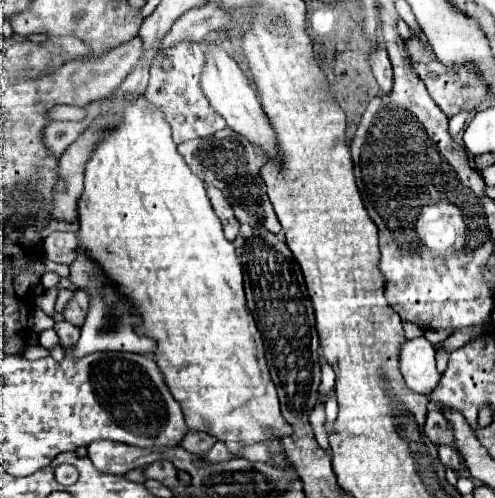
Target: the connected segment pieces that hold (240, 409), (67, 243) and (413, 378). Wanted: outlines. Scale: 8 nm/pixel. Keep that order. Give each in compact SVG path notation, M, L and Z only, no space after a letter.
M135 94L133 100L127 100L125 106L119 112L121 122L115 126L107 126L101 132L101 140L95 144L95 148L89 154L89 160L85 164L85 190L83 196L79 200L77 212L79 212L79 246L85 248L85 252L89 252L89 256L93 260L97 260L101 264L101 268L105 268L105 272L109 274L109 278L113 278L113 282L117 282L121 286L121 292L125 296L129 296L129 300L133 300L135 310L141 314L143 318L143 326L137 328L139 334L145 334L149 338L153 338L157 342L157 350L155 350L155 360L161 366L161 372L165 376L165 382L173 394L173 398L181 404L183 414L185 414L185 422L191 430L201 430L207 434L213 434L217 440L223 440L231 452L237 452L241 448L241 444L253 444L253 442L265 442L265 438L273 436L273 438L281 438L281 436L289 436L291 434L291 426L285 422L285 418L281 416L279 410L279 398L277 398L277 388L271 380L267 362L265 362L265 350L263 350L263 340L261 334L255 326L255 320L247 308L245 302L245 292L243 292L243 270L241 270L241 260L237 258L237 250L235 246L225 238L223 228L221 228L221 220L217 218L217 214L211 208L211 202L207 198L205 192L205 182L199 180L187 166L187 162L183 160L183 156L177 152L177 146L171 138L171 130L169 124L165 122L165 114L161 114L159 110L155 110L145 94Z
M55 230L55 232L51 232L45 238L43 248L45 248L45 256L49 260L69 264L75 258L73 250L77 250L77 236L73 232L59 232L59 230Z
M425 336L407 340L401 346L401 374L415 392L429 396L437 386L441 376L435 368L435 348Z

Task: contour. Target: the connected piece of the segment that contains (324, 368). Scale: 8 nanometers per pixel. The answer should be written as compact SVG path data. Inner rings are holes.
M321 360L321 390L325 392L325 390L333 388L333 384L335 384L335 370L329 362Z

